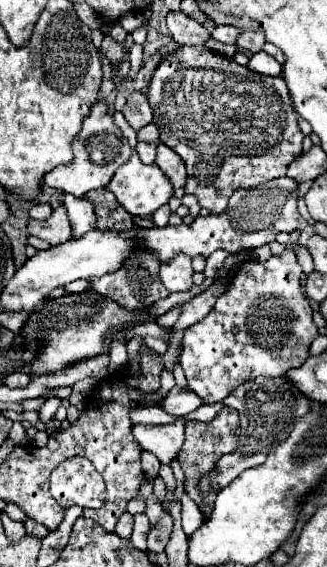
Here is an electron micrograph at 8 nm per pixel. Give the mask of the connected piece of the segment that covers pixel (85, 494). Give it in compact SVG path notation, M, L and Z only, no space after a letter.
M71 457L67 461L63 461L53 473L51 473L51 493L53 499L59 501L61 507L71 507L71 505L79 505L79 507L89 507L89 509L99 509L105 501L107 501L107 493L105 493L105 483L101 479L101 475L97 473L97 469L93 467L93 463L85 457Z

